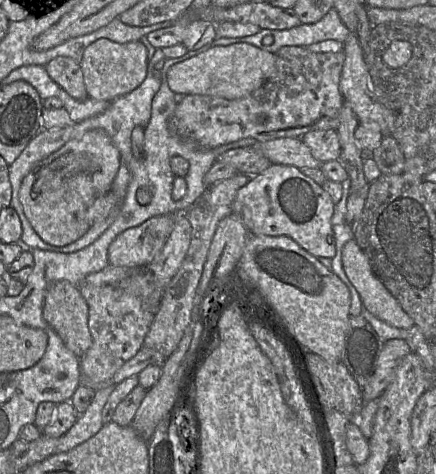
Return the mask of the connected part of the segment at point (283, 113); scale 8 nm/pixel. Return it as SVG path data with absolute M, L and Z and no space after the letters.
M284 46L276 53L274 73L258 89L251 94L237 98L226 99L211 95L185 95L177 103L173 113L173 128L175 131L188 130L204 148L215 148L243 138L254 138L265 142L276 138L301 138L312 130L336 129L339 125L339 114L344 103L340 92L340 78L344 64L343 50L332 52L311 52L306 47Z

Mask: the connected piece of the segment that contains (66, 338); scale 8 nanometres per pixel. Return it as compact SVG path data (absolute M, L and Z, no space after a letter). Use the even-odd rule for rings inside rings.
M65 280L50 284L44 298L43 318L77 357L82 357L92 345L88 305L78 286Z

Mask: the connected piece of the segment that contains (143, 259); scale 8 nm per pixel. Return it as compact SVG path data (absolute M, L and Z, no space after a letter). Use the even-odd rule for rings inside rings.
M184 214L155 216L120 233L108 248L109 264L144 268L161 252L174 227L176 215Z

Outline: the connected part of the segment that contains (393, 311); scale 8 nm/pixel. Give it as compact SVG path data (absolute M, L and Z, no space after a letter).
M354 239L342 249L342 266L365 309L391 326L407 330L414 325L412 318L373 273L368 258Z

